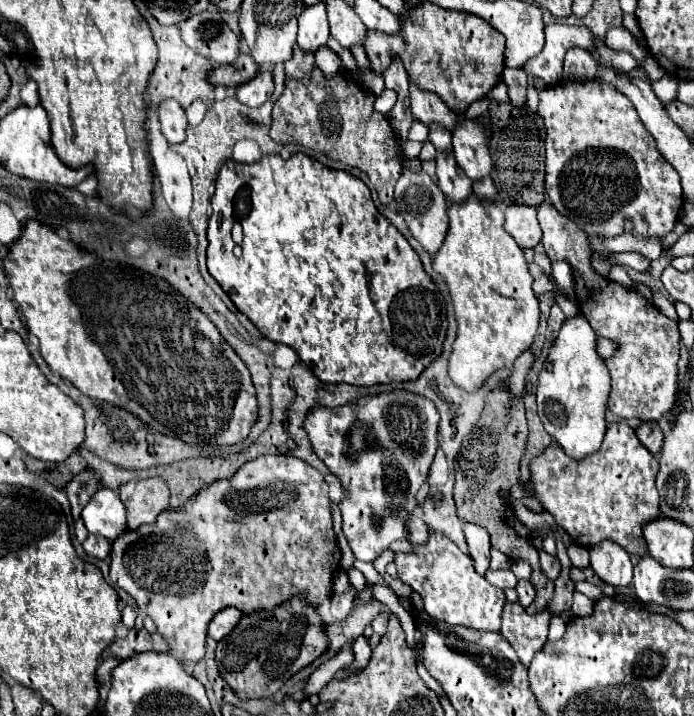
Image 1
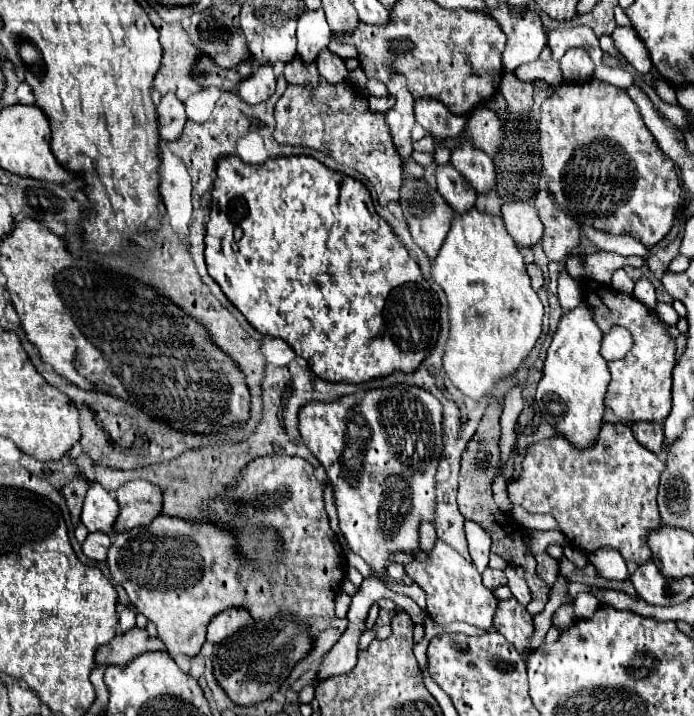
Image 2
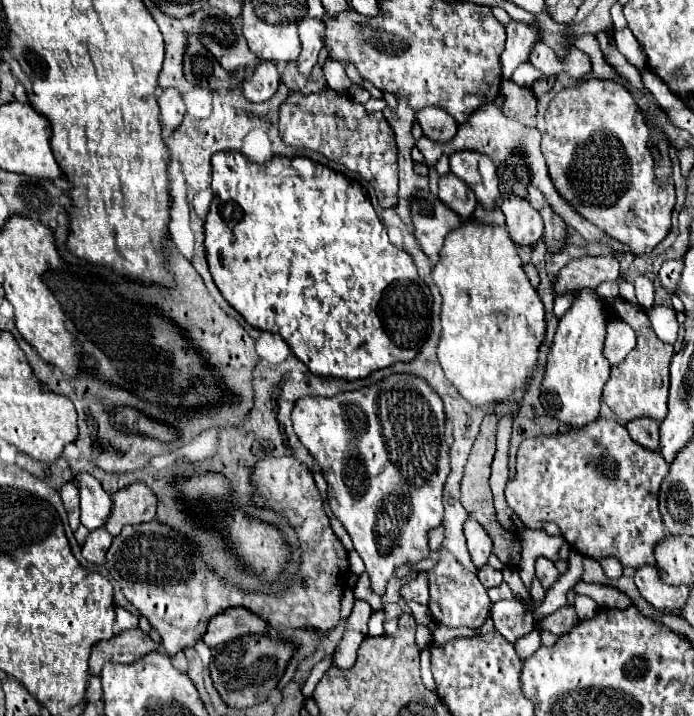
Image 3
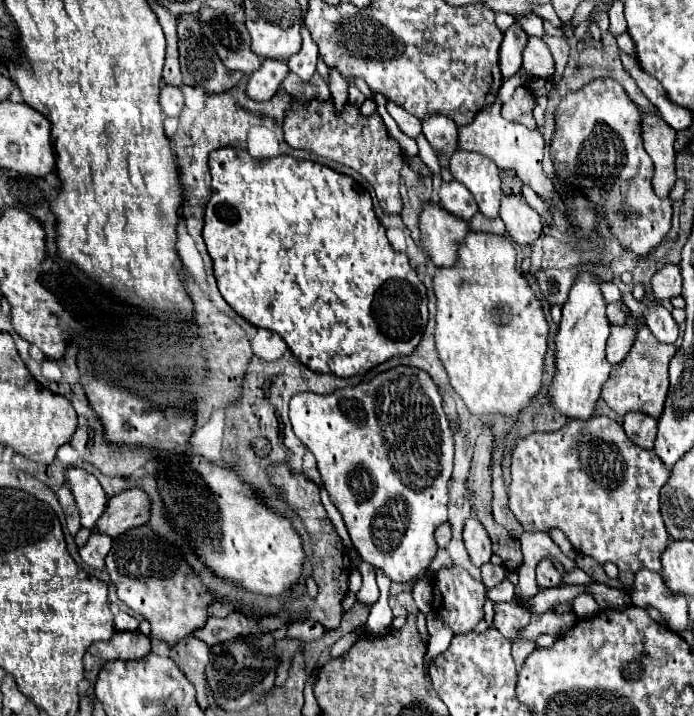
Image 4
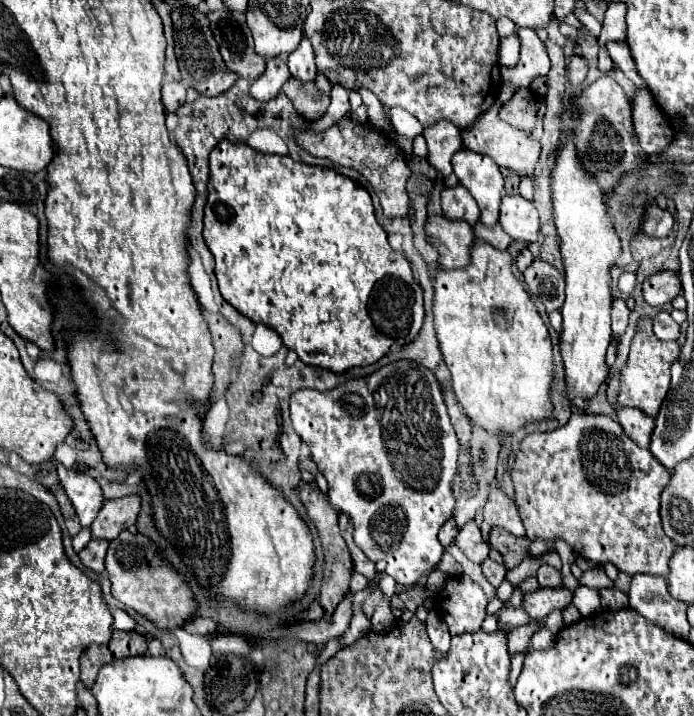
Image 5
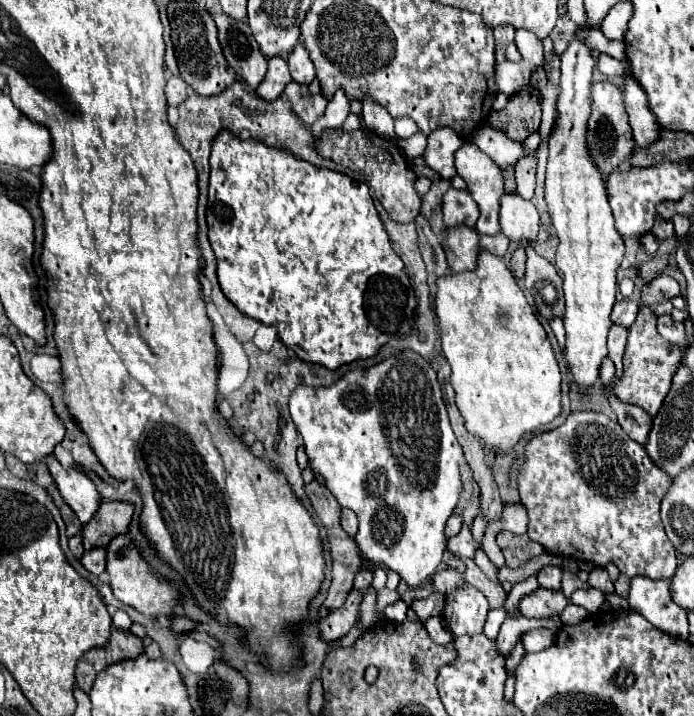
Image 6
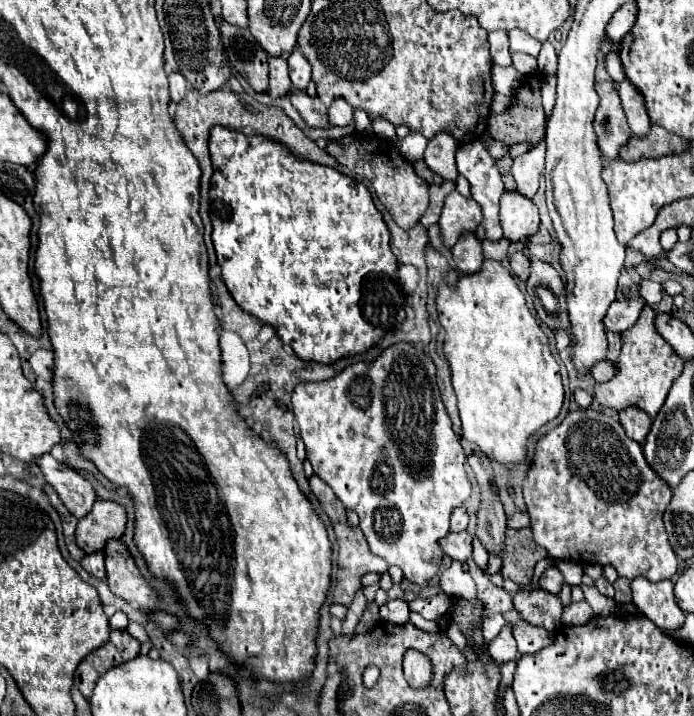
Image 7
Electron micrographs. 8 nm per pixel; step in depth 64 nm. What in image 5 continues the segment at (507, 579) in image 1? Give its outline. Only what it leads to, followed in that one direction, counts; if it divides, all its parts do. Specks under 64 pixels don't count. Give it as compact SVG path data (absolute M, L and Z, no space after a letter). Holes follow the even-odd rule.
M486 558L480 566L482 566L482 572L484 572L484 576L488 578L488 582L494 584L494 586L500 586L500 582L504 580L504 574L506 574L504 564L496 564L496 562L492 562L490 558Z

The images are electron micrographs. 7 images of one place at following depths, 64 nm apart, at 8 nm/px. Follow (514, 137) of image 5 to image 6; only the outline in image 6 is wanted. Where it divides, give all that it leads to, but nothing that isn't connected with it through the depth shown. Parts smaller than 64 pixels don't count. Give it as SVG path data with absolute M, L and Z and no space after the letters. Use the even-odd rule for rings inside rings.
M484 124L476 136L470 138L470 142L474 142L484 154L488 154L498 166L506 166L506 164L516 164L522 156L526 156L528 152L522 150L520 142L514 142L510 138L506 138L506 134L492 130L488 124Z

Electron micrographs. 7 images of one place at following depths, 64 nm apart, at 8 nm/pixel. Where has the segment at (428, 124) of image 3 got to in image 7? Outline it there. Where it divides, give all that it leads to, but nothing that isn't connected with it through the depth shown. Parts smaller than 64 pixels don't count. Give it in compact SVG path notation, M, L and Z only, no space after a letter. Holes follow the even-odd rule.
M442 132L434 136L432 142L428 142L426 152L424 152L424 162L434 174L442 176L444 180L456 180L458 178L456 164L454 164L456 150L458 150L456 140L452 140L452 136L446 136Z

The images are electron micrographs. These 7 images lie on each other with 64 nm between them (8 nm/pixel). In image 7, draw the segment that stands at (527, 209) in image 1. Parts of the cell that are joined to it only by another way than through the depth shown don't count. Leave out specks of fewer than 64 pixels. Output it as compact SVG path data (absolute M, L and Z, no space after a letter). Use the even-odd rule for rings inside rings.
M504 192L500 198L500 224L504 238L510 242L530 238L538 232L538 208L530 198L518 192Z

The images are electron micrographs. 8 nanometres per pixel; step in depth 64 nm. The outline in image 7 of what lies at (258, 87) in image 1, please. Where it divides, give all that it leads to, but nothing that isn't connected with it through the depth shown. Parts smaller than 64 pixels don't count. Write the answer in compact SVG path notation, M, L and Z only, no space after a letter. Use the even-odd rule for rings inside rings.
M270 58L270 88L268 94L272 98L284 98L288 90L292 88L290 78L288 78L288 64L284 58Z

